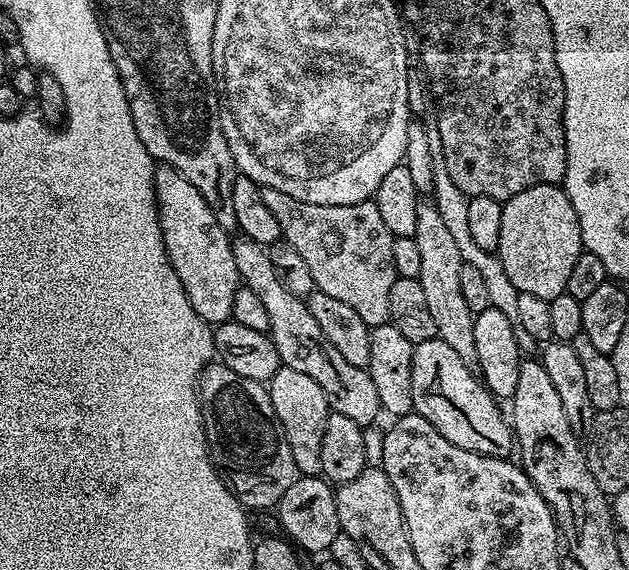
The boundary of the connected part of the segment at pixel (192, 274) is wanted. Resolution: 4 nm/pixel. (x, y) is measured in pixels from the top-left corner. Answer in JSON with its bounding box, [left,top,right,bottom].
[153,164,242,326]

